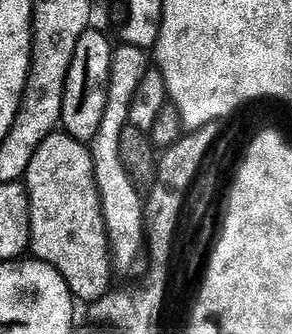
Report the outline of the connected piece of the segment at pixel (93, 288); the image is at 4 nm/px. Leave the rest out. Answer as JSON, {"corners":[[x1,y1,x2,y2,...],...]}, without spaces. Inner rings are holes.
{"corners":[[55,131,49,133,40,143,40,147,36,151,36,155,32,159,30,169,25,175,25,182,30,190,30,226,32,228,32,253,37,260,43,261,45,265,50,265,56,271,60,271,62,278,70,285,70,290,74,292,75,298,79,302,82,301,98,301,110,289,110,284,114,281,116,273,115,262,112,261,106,265,106,247,111,244,110,234,102,237,102,224,106,222,105,214,98,217,98,205,102,202,102,197,94,197,94,189,98,186,97,178,90,181,90,163,94,160,94,154,86,157,86,153,82,153,82,149,78,149,78,144,74,145,76,139,65,131]]}

